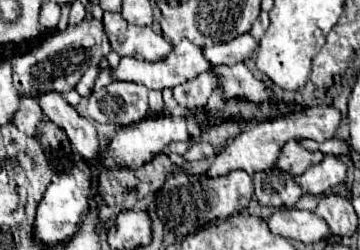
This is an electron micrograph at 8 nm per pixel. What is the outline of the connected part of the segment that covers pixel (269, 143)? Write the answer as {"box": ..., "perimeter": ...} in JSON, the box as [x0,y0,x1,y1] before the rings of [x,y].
{"box":[206,106,342,176],"perimeter":[[[314,106],[304,112],[298,112],[294,116],[280,116],[276,120],[266,120],[256,124],[250,130],[240,132],[214,160],[210,170],[206,172],[208,176],[226,176],[230,170],[244,170],[248,174],[256,174],[262,170],[268,170],[276,164],[278,152],[282,144],[288,140],[300,140],[300,138],[312,138],[316,142],[324,142],[328,138],[336,136],[336,130],[342,122],[342,114],[334,106]]]}

